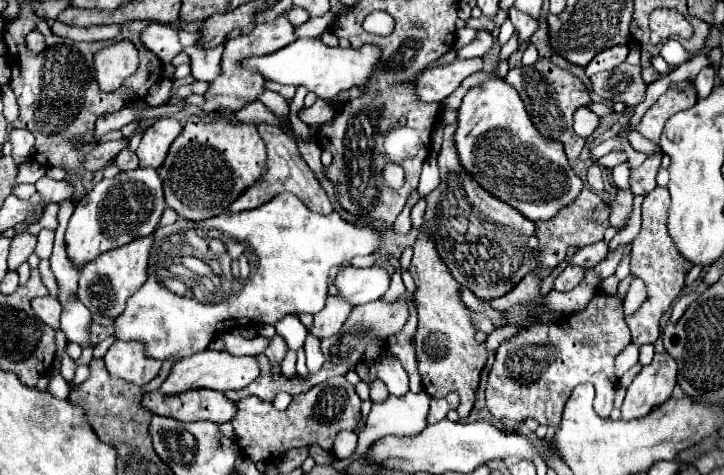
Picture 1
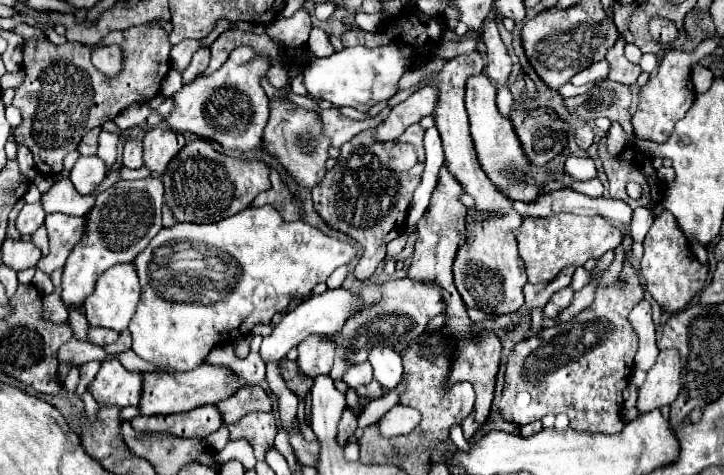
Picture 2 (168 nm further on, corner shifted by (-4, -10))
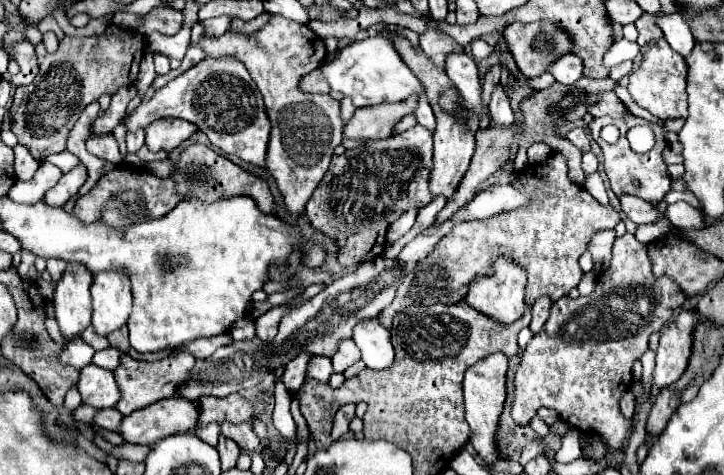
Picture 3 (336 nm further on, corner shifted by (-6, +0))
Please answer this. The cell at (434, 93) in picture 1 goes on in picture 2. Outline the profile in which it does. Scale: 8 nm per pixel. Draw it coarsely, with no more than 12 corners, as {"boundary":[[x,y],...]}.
{"boundary":[[425,86],[377,126],[375,138],[397,140],[435,112],[437,88]]}

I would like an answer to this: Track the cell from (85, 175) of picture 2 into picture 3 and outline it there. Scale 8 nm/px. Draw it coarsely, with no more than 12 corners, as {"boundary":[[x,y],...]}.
{"boundary":[[83,164],[63,174],[43,202],[61,208],[87,180]]}

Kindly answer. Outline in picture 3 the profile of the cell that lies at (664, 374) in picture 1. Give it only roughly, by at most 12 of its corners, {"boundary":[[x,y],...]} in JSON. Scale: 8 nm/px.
{"boundary":[[695,310],[661,330],[653,386],[665,388],[689,364]]}

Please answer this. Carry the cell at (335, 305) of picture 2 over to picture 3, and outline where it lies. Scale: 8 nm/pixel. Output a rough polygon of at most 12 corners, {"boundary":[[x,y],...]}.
{"boundary":[[249,317],[234,323],[230,334],[235,341],[256,336],[254,321]]}

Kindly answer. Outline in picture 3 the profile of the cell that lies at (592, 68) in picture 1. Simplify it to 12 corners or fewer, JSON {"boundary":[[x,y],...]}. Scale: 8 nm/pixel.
{"boundary":[[581,60],[551,62],[547,72],[561,84],[583,76]]}

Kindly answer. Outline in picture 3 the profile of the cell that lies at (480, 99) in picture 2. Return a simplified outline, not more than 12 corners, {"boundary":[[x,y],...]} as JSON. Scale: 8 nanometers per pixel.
{"boundary":[[465,52],[445,58],[445,72],[467,108],[481,114],[481,78]]}

